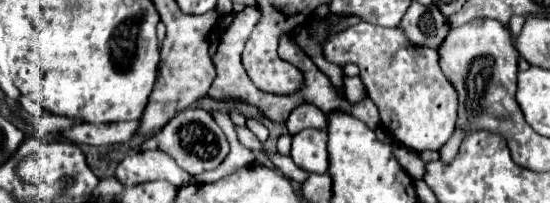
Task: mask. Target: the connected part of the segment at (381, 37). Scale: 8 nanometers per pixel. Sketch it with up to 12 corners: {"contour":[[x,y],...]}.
{"contour":[[368,22],[324,44],[360,68],[394,144],[440,150],[456,90],[438,52]]}

